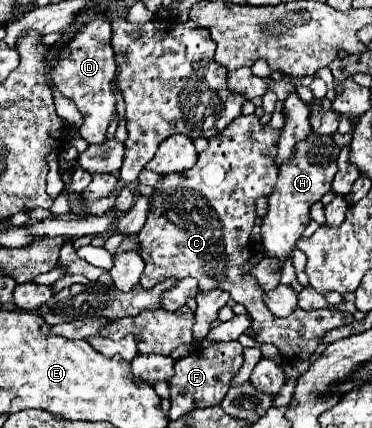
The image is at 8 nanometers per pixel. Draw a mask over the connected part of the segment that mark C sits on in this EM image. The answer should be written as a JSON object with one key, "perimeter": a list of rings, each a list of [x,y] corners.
{"perimeter":[[[238,115],[226,129],[218,131],[208,139],[208,149],[200,153],[196,165],[182,173],[170,173],[162,177],[150,195],[148,219],[138,233],[140,239],[140,255],[146,263],[146,269],[140,277],[140,285],[144,289],[152,289],[166,279],[182,279],[194,277],[198,279],[198,289],[222,289],[232,295],[236,303],[242,303],[248,315],[256,323],[264,323],[272,319],[272,313],[266,309],[262,301],[262,289],[252,273],[244,273],[244,265],[254,257],[250,249],[250,233],[256,219],[256,199],[262,195],[270,195],[276,179],[276,143],[280,137],[280,129],[272,129],[270,125],[260,123],[256,115]]]}

